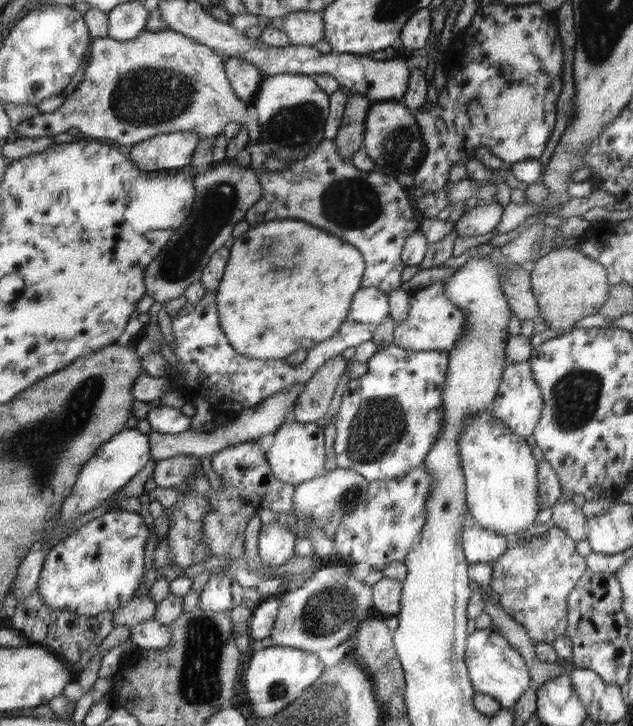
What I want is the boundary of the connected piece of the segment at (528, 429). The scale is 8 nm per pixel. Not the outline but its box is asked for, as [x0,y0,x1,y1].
[491,361,543,438]

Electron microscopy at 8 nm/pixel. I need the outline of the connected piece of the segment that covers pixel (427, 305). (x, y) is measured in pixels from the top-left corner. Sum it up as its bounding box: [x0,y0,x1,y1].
[393,279,466,354]

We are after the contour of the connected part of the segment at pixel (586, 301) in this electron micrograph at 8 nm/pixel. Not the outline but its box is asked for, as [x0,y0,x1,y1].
[530,248,612,333]

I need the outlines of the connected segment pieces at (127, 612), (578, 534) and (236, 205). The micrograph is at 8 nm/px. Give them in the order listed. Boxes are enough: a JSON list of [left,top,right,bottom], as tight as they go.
[[113,596,157,628],[552,499,588,542],[146,161,263,303]]

